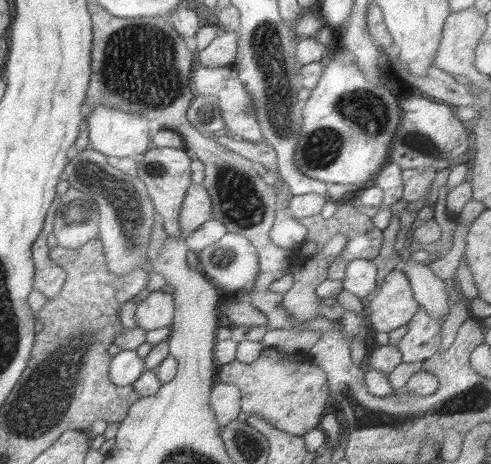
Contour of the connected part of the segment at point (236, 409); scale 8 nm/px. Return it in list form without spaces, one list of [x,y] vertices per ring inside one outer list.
[[[215,382],[215,386],[211,388],[209,406],[215,414],[215,422],[219,424],[219,434],[221,434],[221,430],[229,422],[233,422],[235,418],[241,418],[241,392],[239,392],[239,388]]]

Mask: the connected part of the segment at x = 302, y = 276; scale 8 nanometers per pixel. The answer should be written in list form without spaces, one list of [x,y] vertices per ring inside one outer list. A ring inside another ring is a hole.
[[[337,234],[315,256],[307,258],[305,262],[299,262],[293,268],[291,290],[281,294],[283,298],[279,302],[293,320],[311,320],[319,316],[315,288],[327,280],[327,268],[345,250],[345,244],[347,234]]]

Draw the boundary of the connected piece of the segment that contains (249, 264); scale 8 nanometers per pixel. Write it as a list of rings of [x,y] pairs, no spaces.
[[[227,232],[221,240],[215,244],[203,248],[199,254],[199,270],[211,280],[211,284],[221,294],[243,294],[259,276],[259,256],[257,250],[251,246],[251,242],[245,236]]]

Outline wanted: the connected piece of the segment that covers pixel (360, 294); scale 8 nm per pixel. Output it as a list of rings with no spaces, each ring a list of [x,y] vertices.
[[[355,258],[347,264],[345,268],[345,276],[341,280],[343,290],[351,292],[355,298],[363,300],[375,290],[377,286],[377,274],[375,274],[375,266],[371,260],[365,258]]]

